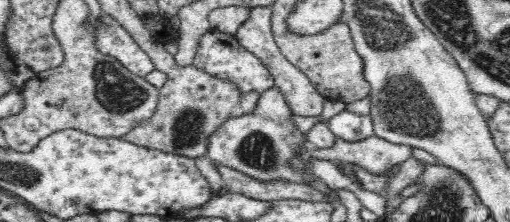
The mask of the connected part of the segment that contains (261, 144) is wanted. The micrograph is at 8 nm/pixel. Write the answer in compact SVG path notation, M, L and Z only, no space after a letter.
M277 87L265 91L258 99L255 114L232 115L227 121L219 125L219 129L209 135L206 143L206 155L216 164L223 164L245 172L255 178L263 180L272 180L285 178L293 182L302 182L302 177L312 174L308 168L308 155L303 149L298 149L298 154L305 157L304 172L287 165L287 159L295 154L295 147L300 139L304 138L308 143L306 136L302 135L293 124L291 124L290 115L292 111L287 107L285 100Z

